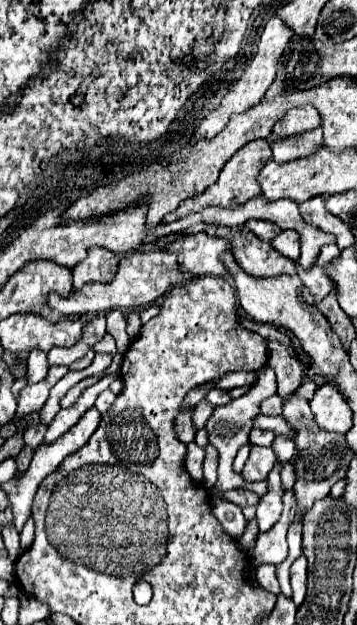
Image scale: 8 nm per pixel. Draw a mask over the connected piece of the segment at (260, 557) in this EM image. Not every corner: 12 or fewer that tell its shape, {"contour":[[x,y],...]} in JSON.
{"contour":[[284,493],[280,521],[260,533],[252,561],[280,564],[288,557],[294,493]]}

